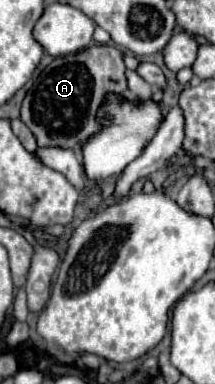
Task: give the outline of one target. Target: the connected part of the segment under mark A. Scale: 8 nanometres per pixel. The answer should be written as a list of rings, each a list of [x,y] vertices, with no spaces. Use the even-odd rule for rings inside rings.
[[[94,43],[92,47],[74,55],[56,57],[26,93],[20,107],[20,119],[36,137],[38,147],[80,149],[102,129],[96,113],[108,95],[120,95],[122,99],[134,103],[136,97],[128,89],[124,73],[124,51],[112,45]]]

